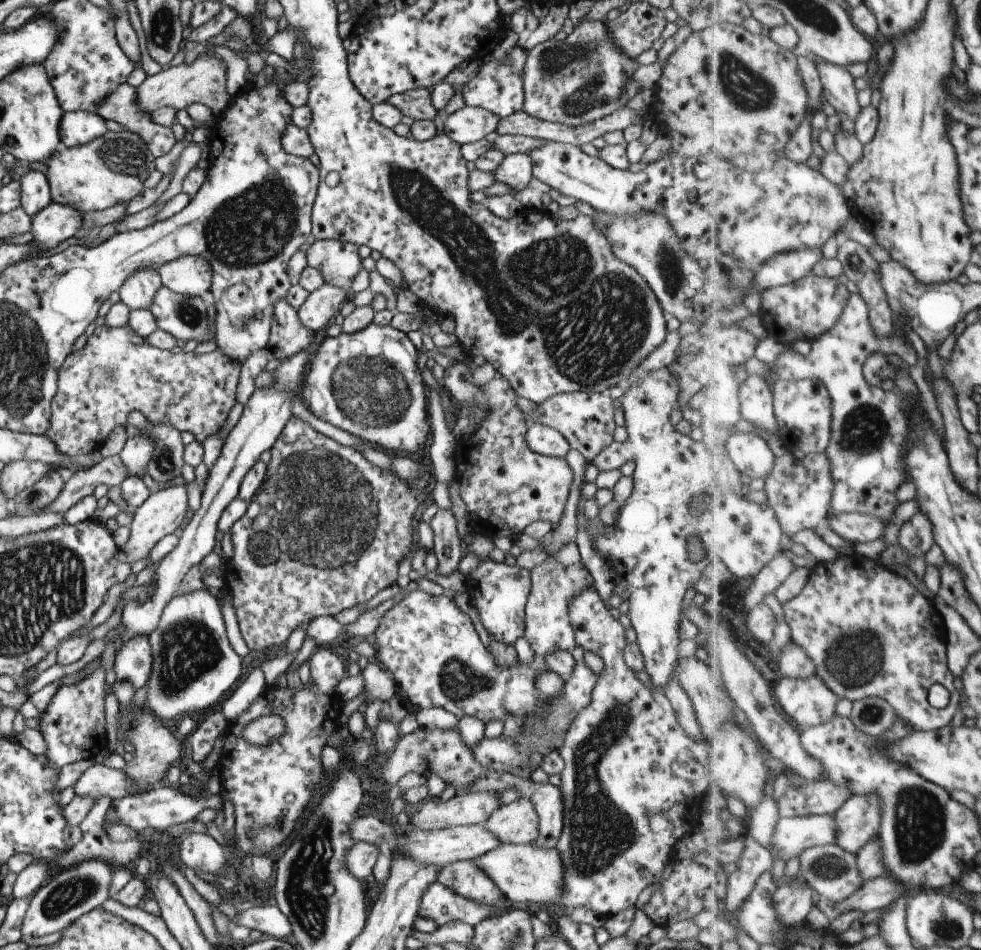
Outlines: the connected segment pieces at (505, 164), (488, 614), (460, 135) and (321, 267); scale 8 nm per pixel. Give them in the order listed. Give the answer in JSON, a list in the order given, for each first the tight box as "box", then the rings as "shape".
[{"box":[492,153,533,197],"shape":[[[513,153],[506,155],[492,174],[495,182],[506,184],[516,197],[530,184],[533,175],[533,165],[526,153]]]},{"box":[465,535,531,645],"shape":[[[478,535],[472,538],[472,542],[465,542],[465,551],[473,553],[479,561],[479,566],[467,576],[467,592],[474,600],[474,605],[480,614],[480,620],[488,633],[502,643],[513,645],[518,639],[523,637],[525,632],[525,607],[531,592],[531,572],[523,567],[510,566],[510,564],[498,563],[491,559],[490,554],[495,550],[493,540]]]},{"box":[444,105,500,146],"shape":[[[466,105],[448,116],[444,132],[461,146],[483,140],[496,133],[500,118],[481,107]]]},{"box":[306,239,362,295],"shape":[[[312,239],[306,252],[308,266],[322,274],[325,284],[342,288],[352,295],[351,284],[362,266],[358,248],[333,239]]]}]

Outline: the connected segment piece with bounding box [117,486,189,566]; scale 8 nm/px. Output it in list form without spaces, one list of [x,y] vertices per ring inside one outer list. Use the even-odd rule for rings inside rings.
[[[170,486],[166,490],[160,490],[156,494],[150,495],[134,513],[134,520],[130,526],[130,538],[125,546],[119,548],[117,560],[131,566],[140,559],[148,557],[152,548],[164,536],[172,535],[180,528],[184,518],[186,518],[188,507],[188,490],[184,486]]]

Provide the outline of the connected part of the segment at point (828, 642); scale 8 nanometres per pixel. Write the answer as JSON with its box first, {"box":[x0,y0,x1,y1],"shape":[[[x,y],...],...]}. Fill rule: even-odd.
{"box":[784,552,963,731],"shape":[[[858,552],[852,555],[839,553],[836,560],[822,562],[815,570],[812,570],[804,590],[802,590],[801,594],[795,599],[786,604],[784,608],[786,620],[793,631],[795,644],[798,644],[801,648],[806,650],[806,653],[816,664],[817,676],[823,679],[826,686],[840,699],[848,698],[856,702],[870,697],[878,697],[888,700],[897,711],[898,718],[902,718],[908,723],[911,723],[916,727],[916,731],[938,731],[948,727],[954,722],[958,712],[962,710],[963,694],[956,688],[956,684],[954,684],[954,678],[956,678],[956,676],[953,674],[952,668],[948,666],[948,644],[946,644],[946,640],[938,640],[938,638],[942,638],[942,636],[938,636],[938,634],[940,634],[940,626],[938,626],[938,622],[936,622],[936,614],[938,614],[938,612],[936,612],[936,608],[934,608],[934,601],[926,598],[926,596],[918,590],[918,586],[914,586],[908,578],[901,577],[898,572],[892,572],[892,570],[884,566],[882,562],[871,560]],[[934,684],[943,685],[951,693],[951,702],[945,709],[938,710],[938,708],[932,708],[932,704],[930,704],[930,700],[928,700],[928,694],[930,694],[930,690],[932,690]]]}

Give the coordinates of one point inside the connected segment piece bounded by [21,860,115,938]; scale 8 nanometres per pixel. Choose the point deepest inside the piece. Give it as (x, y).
(67, 895)

